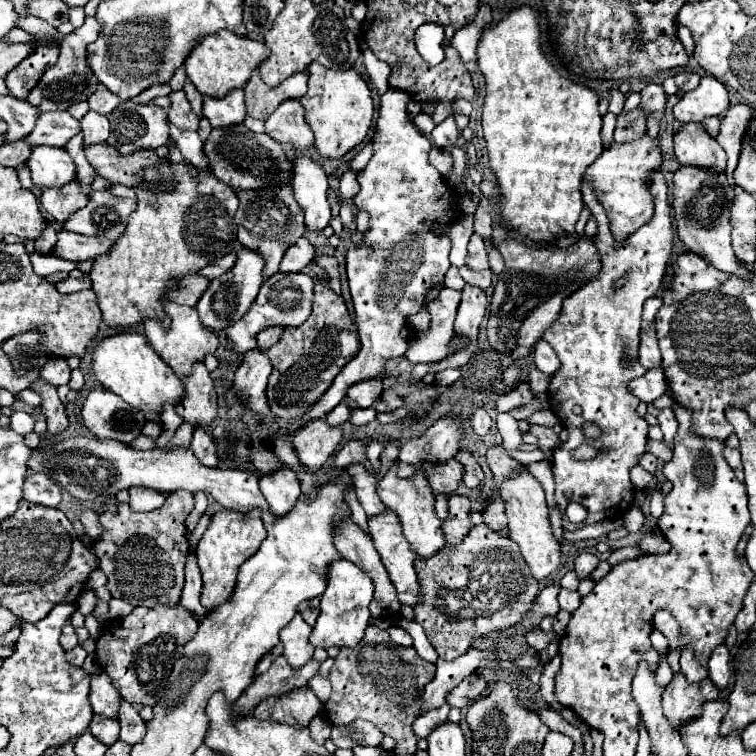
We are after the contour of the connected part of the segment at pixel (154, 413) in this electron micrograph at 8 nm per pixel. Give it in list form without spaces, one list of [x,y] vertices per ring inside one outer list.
[[[120,333],[100,339],[92,351],[92,371],[108,391],[144,411],[146,419],[156,419],[164,403],[178,403],[184,395],[180,377],[162,361],[162,357],[158,359],[158,355],[154,355],[154,349],[142,333]]]

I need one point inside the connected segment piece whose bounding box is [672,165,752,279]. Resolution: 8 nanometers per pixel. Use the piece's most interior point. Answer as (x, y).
(702, 197)

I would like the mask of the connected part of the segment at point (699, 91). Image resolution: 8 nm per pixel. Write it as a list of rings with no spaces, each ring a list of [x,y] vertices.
[[[706,75],[700,79],[700,85],[688,93],[684,93],[674,105],[674,119],[680,123],[702,121],[706,117],[720,117],[730,107],[728,89],[714,77]]]

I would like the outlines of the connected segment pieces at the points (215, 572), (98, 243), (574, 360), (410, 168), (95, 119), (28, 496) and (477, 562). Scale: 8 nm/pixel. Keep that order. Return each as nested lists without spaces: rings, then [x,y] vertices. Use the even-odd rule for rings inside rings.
[[[220,509],[212,515],[210,525],[194,551],[198,557],[198,565],[200,565],[202,581],[204,581],[200,603],[208,611],[218,607],[222,601],[226,601],[232,595],[234,585],[236,585],[238,567],[248,557],[252,557],[260,549],[262,541],[266,539],[266,529],[264,529],[260,515],[262,515],[262,509],[252,509],[250,513],[234,513],[230,509]]]
[[[58,231],[58,243],[50,253],[40,253],[40,255],[54,255],[60,259],[70,259],[70,261],[84,261],[84,259],[96,259],[98,255],[110,251],[112,243],[102,239],[102,237],[86,237],[70,231]]]
[[[654,169],[648,181],[648,189],[654,197],[654,215],[652,219],[642,225],[642,229],[634,231],[632,237],[626,237],[626,241],[622,241],[622,245],[618,245],[618,241],[614,241],[614,235],[610,233],[610,221],[606,217],[606,211],[602,209],[602,205],[598,205],[598,193],[594,193],[594,189],[590,189],[590,185],[586,185],[586,179],[582,179],[582,197],[584,197],[584,205],[592,211],[592,217],[598,223],[598,233],[594,237],[594,245],[598,249],[600,261],[602,261],[602,269],[600,273],[590,279],[588,283],[584,283],[578,291],[574,291],[570,297],[564,299],[562,303],[562,311],[560,317],[554,321],[554,325],[550,329],[546,329],[546,333],[542,335],[544,341],[548,341],[552,345],[552,349],[556,351],[558,359],[560,359],[560,369],[552,375],[550,387],[548,387],[548,399],[550,399],[550,409],[554,411],[554,415],[558,419],[562,419],[562,425],[568,429],[570,437],[568,441],[561,443],[552,451],[552,473],[554,473],[554,483],[556,483],[556,503],[558,509],[562,513],[562,523],[564,523],[564,531],[576,531],[580,529],[580,525],[572,525],[568,521],[568,517],[564,517],[568,499],[580,503],[586,507],[588,511],[588,519],[584,521],[584,525],[588,523],[596,523],[602,519],[614,519],[610,517],[610,513],[616,517],[624,515],[624,509],[628,509],[632,505],[634,499],[634,489],[630,483],[630,469],[638,463],[638,457],[646,451],[644,445],[648,441],[648,423],[636,415],[636,407],[640,403],[640,399],[636,399],[630,391],[628,391],[628,383],[634,377],[642,377],[646,373],[646,369],[640,365],[638,361],[638,345],[640,345],[640,315],[642,315],[642,307],[644,301],[648,297],[660,295],[662,291],[662,281],[666,275],[666,267],[668,261],[672,257],[672,219],[670,219],[670,205],[666,205],[666,181],[664,181],[664,173],[662,169]],[[618,279],[624,279],[624,285],[616,285]],[[574,405],[582,407],[582,413],[576,415],[572,409]],[[584,421],[592,421],[602,429],[600,439],[592,441],[586,439],[580,431]],[[588,443],[596,449],[602,447],[610,447],[612,451],[608,453],[598,453],[594,459],[574,459],[572,451],[582,445]]]
[[[388,89],[382,97],[380,97],[380,117],[378,117],[378,123],[376,123],[376,135],[374,135],[374,155],[372,155],[372,159],[370,159],[370,163],[358,173],[358,183],[360,183],[360,193],[354,197],[354,203],[356,203],[356,207],[358,209],[362,209],[362,211],[368,211],[368,215],[370,215],[370,229],[368,229],[368,241],[364,241],[366,245],[358,245],[356,249],[348,249],[346,251],[346,273],[348,273],[348,281],[350,281],[350,295],[352,295],[352,301],[354,301],[354,309],[356,309],[356,327],[358,327],[358,337],[360,337],[360,351],[358,351],[358,355],[342,369],[342,373],[338,373],[338,377],[334,379],[334,383],[332,383],[332,387],[326,391],[326,395],[318,401],[318,403],[314,403],[314,407],[310,407],[310,411],[302,417],[302,419],[298,419],[296,423],[292,423],[288,429],[282,429],[282,431],[286,431],[286,433],[292,433],[294,429],[300,429],[308,419],[316,419],[316,417],[326,417],[344,397],[346,397],[346,389],[350,387],[350,385],[354,385],[356,381],[364,381],[364,379],[368,379],[368,377],[382,377],[382,373],[384,373],[384,361],[388,361],[388,359],[392,359],[392,357],[402,357],[404,353],[406,353],[406,341],[404,341],[404,337],[400,335],[400,331],[402,331],[402,323],[406,321],[406,317],[408,315],[414,315],[414,313],[418,313],[420,311],[420,307],[422,307],[422,303],[424,303],[424,297],[426,297],[426,291],[428,291],[428,287],[432,285],[432,283],[442,283],[444,281],[444,275],[446,275],[446,271],[448,271],[448,267],[450,267],[450,261],[448,261],[448,253],[450,253],[450,239],[446,237],[446,235],[440,235],[438,231],[444,227],[444,225],[448,225],[450,221],[454,221],[454,217],[456,217],[456,213],[458,213],[458,197],[456,197],[456,193],[448,187],[448,185],[444,185],[444,189],[440,189],[440,183],[442,183],[442,175],[438,173],[438,169],[436,167],[432,167],[428,161],[428,156],[432,145],[430,142],[414,125],[404,125],[404,123],[412,123],[410,119],[408,119],[408,115],[406,115],[406,103],[410,101],[410,95],[406,93],[406,91],[398,91],[398,89]]]
[[[88,111],[84,119],[80,121],[80,127],[84,131],[84,145],[92,143],[104,143],[110,135],[110,123],[108,117],[98,111]]]
[[[30,475],[26,477],[24,483],[24,499],[36,505],[46,505],[46,507],[58,507],[62,493],[60,487],[48,477],[48,475]]]
[[[484,523],[474,525],[460,545],[446,545],[438,557],[432,557],[430,561],[426,561],[426,557],[416,557],[414,567],[420,583],[418,605],[412,607],[414,619],[424,627],[428,641],[442,659],[456,659],[466,653],[472,635],[486,635],[490,631],[514,629],[522,625],[538,597],[538,583],[530,575],[528,565],[522,561],[518,545],[508,537],[500,537]]]

